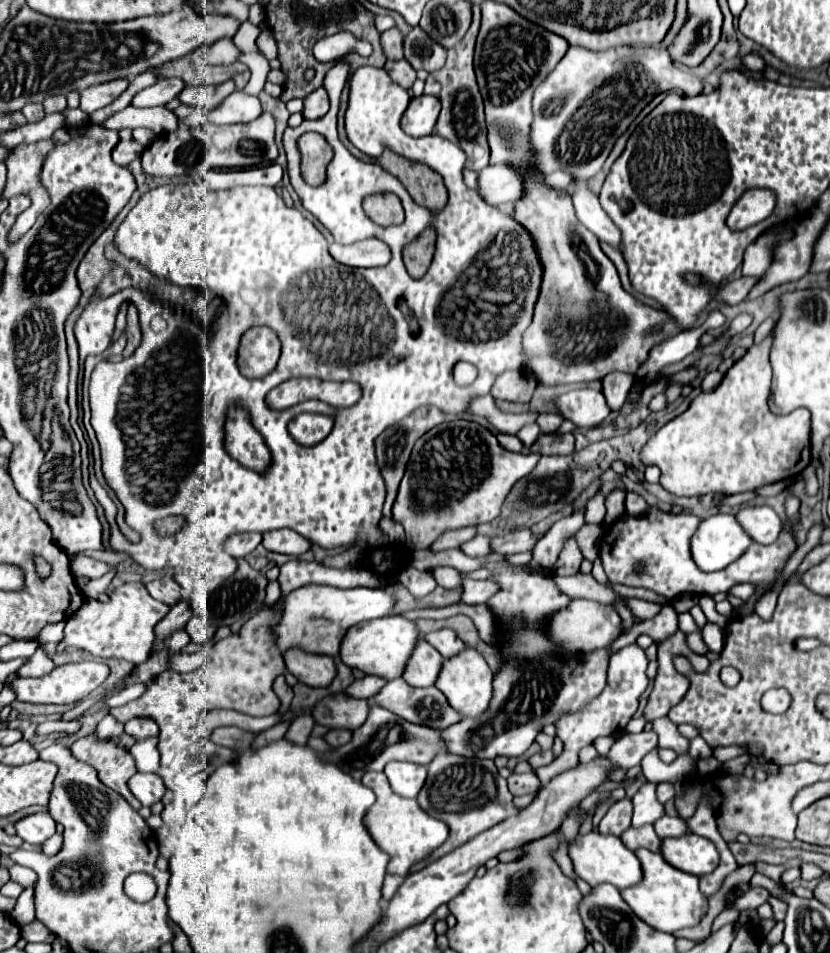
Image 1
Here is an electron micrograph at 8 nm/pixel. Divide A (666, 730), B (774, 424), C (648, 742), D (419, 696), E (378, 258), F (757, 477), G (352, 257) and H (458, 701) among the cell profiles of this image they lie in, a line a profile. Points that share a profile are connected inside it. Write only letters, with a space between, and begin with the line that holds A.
A
B F
C
D
E G
H

